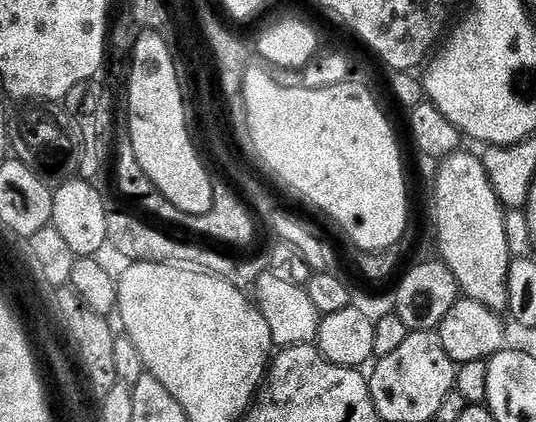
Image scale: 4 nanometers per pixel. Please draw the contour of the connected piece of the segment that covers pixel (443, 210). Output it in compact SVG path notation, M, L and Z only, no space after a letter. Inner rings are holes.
M457 152L439 163L434 179L436 185L436 230L434 237L438 243L438 254L445 266L460 285L463 297L486 304L486 308L497 312L508 309L507 272L513 257L508 252L505 215L490 180L486 168L479 157Z

